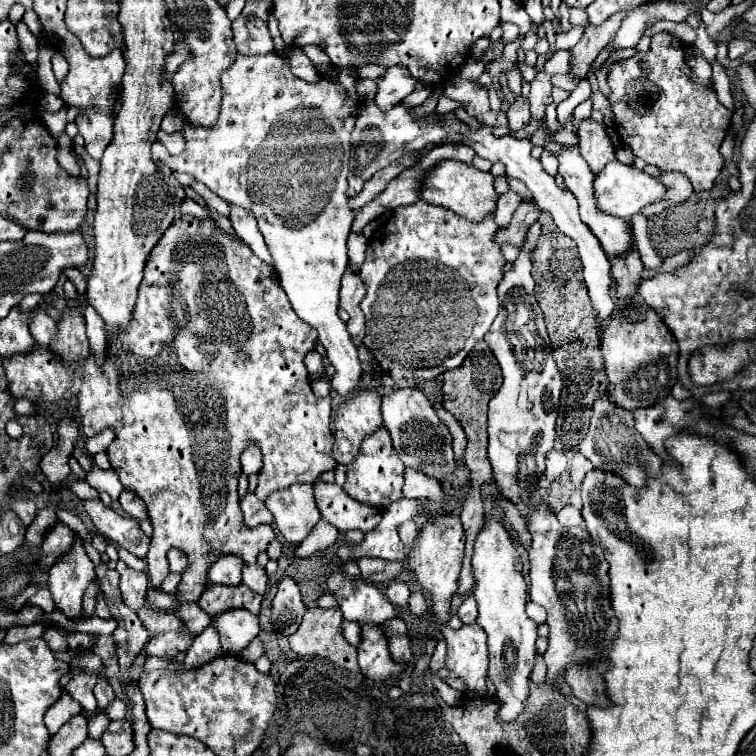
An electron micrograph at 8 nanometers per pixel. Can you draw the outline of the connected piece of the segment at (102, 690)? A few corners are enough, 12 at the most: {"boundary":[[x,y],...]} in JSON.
{"boundary":[[106,679],[94,685],[94,697],[100,707],[114,701],[114,691]]}

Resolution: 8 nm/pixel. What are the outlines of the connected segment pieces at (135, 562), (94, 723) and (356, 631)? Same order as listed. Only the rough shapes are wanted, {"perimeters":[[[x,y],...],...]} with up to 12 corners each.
{"perimeters":[[[121,548],[119,558],[137,571],[146,569],[146,561]],[[106,713],[92,717],[88,737],[100,739],[110,719]],[[342,621],[344,639],[350,645],[360,641],[360,625]]]}

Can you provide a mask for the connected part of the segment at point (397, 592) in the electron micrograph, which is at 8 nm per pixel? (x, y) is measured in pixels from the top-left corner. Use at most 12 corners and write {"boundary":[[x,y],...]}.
{"boundary":[[400,579],[390,581],[388,597],[400,611],[408,607],[410,589]]}

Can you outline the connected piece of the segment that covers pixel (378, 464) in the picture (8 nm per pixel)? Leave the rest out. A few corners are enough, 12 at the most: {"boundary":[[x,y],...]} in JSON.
{"boundary":[[382,425],[348,465],[344,491],[378,509],[402,499],[404,463]]}

